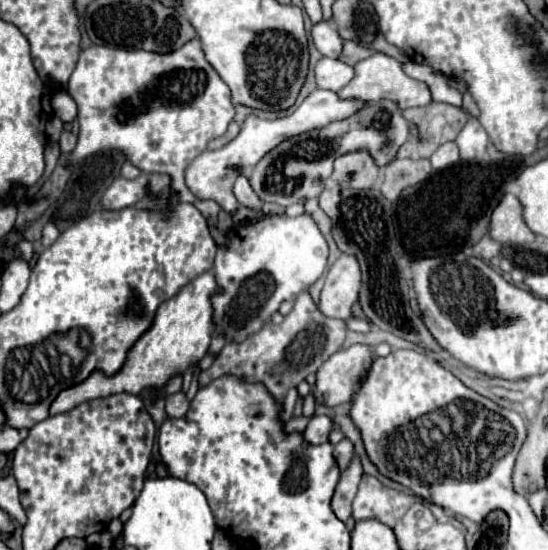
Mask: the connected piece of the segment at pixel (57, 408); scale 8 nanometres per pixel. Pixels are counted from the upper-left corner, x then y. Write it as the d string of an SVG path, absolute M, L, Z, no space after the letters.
M205 271L197 275L193 281L189 281L187 285L183 285L175 297L159 305L151 331L147 331L147 335L143 335L135 343L135 347L129 351L127 363L123 371L119 371L119 375L113 375L111 379L107 379L105 375L99 375L99 371L95 371L95 375L79 383L79 387L61 391L59 399L55 399L55 403L51 405L51 415L71 411L71 407L77 407L83 401L109 397L123 391L141 395L147 387L163 387L163 383L167 383L175 373L183 373L191 363L197 363L207 353L211 335L215 331L211 297L217 293L221 293L221 289L215 281L213 271Z

